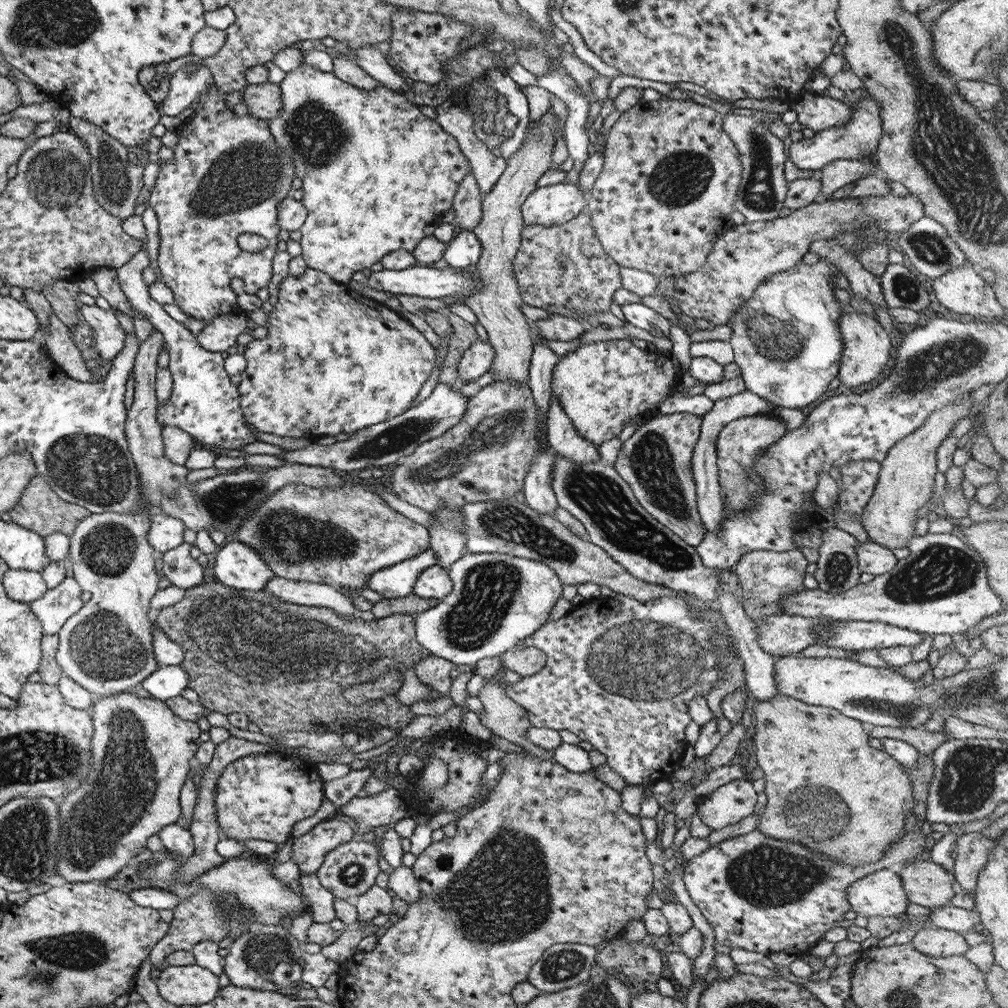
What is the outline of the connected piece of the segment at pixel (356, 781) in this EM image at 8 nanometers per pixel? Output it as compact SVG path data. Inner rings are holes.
M366 766L360 770L351 770L346 776L330 781L324 781L324 796L338 810L346 802L350 802L362 788L374 769Z

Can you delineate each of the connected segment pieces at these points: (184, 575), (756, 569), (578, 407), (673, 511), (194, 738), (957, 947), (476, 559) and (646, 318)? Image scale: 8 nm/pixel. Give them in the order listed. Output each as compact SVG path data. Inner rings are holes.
M183 542L163 552L161 558L162 570L173 586L188 590L204 582L206 569L196 561L192 544Z
M796 548L782 552L757 550L744 553L732 570L738 576L740 586L748 592L748 595L743 594L743 610L747 616L762 623L772 616L784 614L781 601L791 593L805 590L804 576L808 564L804 554Z
M631 339L595 341L560 356L552 373L551 392L584 439L600 446L618 436L624 423L660 406L678 385L672 355L643 351Z
M690 412L660 414L650 421L642 422L636 432L623 442L617 461L612 465L624 482L630 485L642 508L693 547L697 547L704 540L705 534L702 518L698 512L697 488L691 467L693 450L700 436L701 424L702 417Z
M132 692L104 696L90 708L93 721L92 757L90 771L80 787L60 798L58 820L58 856L55 872L66 882L105 882L144 852L146 840L180 818L180 788L184 786L189 769L198 750L201 730L197 723L176 716L168 704L152 696L139 697Z
M936 927L920 929L911 943L918 952L933 957L964 955L970 947L964 934Z
M468 553L448 567L448 574L453 585L451 592L434 607L416 613L414 623L420 647L454 665L475 666L484 658L516 649L520 640L532 637L548 623L554 605L563 598L563 583L550 565L511 554Z
M624 304L621 310L628 323L632 323L646 332L650 332L656 338L666 338L670 334L671 322L660 313L645 304Z

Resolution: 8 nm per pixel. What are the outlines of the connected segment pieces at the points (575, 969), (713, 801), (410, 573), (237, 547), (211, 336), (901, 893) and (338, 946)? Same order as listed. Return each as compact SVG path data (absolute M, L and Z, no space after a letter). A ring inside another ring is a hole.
M578 943L554 944L532 965L527 981L542 994L558 992L587 981L597 949Z
M749 779L732 780L701 798L697 812L702 822L713 830L752 815L757 800L752 783Z
M428 548L414 558L372 573L367 586L378 592L383 599L403 598L412 593L418 575L436 564L438 556L432 548Z
M238 540L227 543L216 554L213 569L219 582L240 590L264 590L276 573L256 549Z
M232 311L229 313L221 314L220 316L214 317L210 320L210 323L206 325L196 336L198 343L204 349L210 350L210 352L224 352L236 343L236 338L242 334L242 332L248 331L246 322L249 317L242 311Z
M897 868L880 869L849 885L845 902L865 917L896 916L906 913L908 897Z
M371 925L362 928L346 928L338 939L328 946L323 946L320 950L324 956L333 961L344 963L354 953L358 952L356 946L366 936L376 934L380 926Z

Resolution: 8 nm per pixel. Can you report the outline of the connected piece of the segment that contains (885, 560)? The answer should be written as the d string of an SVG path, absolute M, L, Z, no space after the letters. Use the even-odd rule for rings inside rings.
M874 541L860 542L860 546L856 548L856 554L859 569L874 576L891 572L899 561L890 549Z

